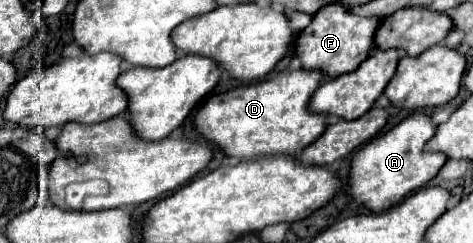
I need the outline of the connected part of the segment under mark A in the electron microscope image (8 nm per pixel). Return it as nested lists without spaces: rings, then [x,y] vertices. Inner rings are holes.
[[[416,113],[404,119],[400,125],[386,131],[384,135],[368,141],[352,157],[346,195],[354,203],[364,205],[370,211],[386,211],[398,205],[398,201],[402,201],[412,191],[424,187],[430,179],[438,175],[440,167],[446,163],[446,155],[424,151],[424,145],[434,135],[434,131],[436,127],[430,121],[430,117],[424,113]]]

